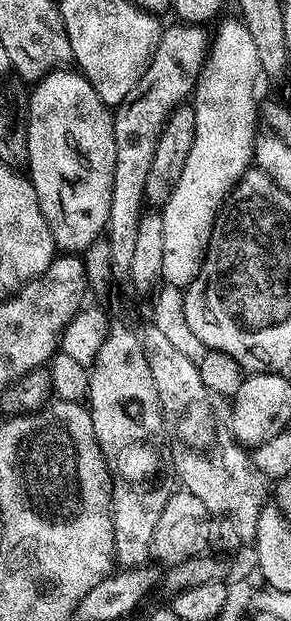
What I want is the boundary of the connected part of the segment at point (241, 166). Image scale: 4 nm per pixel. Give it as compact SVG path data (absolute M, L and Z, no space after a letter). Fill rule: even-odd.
M239 17L223 19L215 24L216 36L211 36L200 76L197 77L195 90L190 96L194 109L194 145L190 148L190 158L186 160L186 169L182 169L182 177L178 177L178 185L174 193L170 193L170 197L162 205L162 233L166 237L166 242L160 277L169 287L186 289L192 284L194 277L200 271L204 255L208 252L212 226L216 214L220 212L220 206L224 204L224 198L254 163L253 151L258 130L256 82L262 79L258 49L243 19Z

